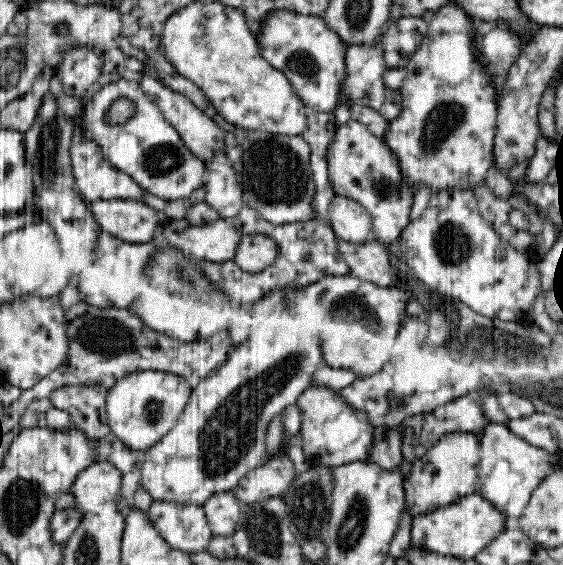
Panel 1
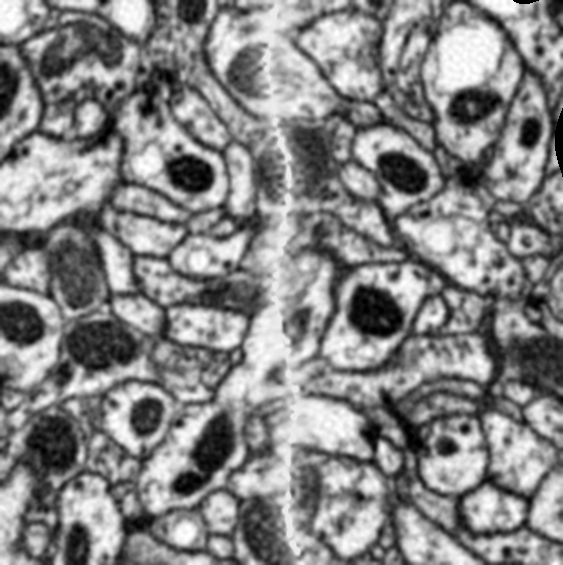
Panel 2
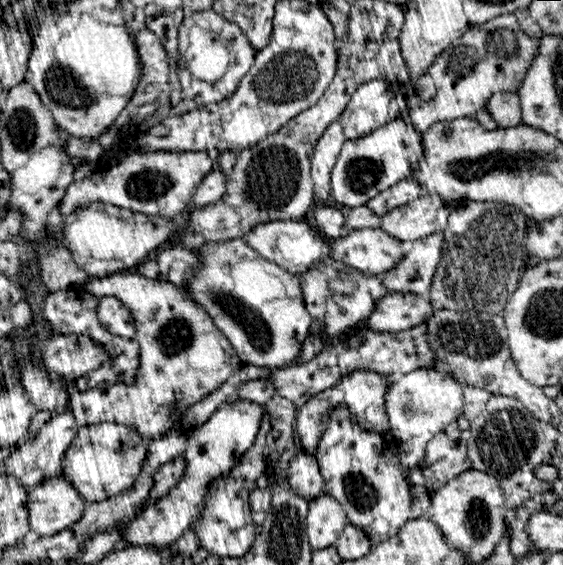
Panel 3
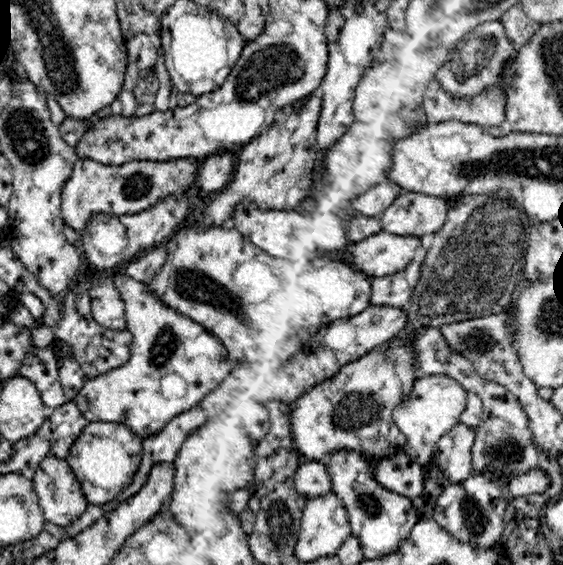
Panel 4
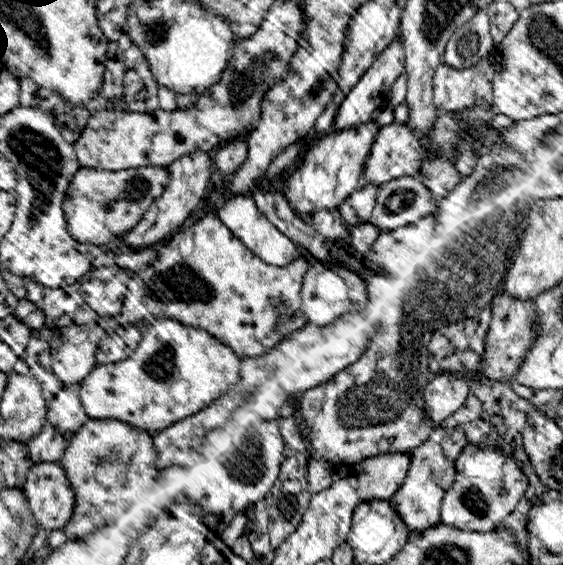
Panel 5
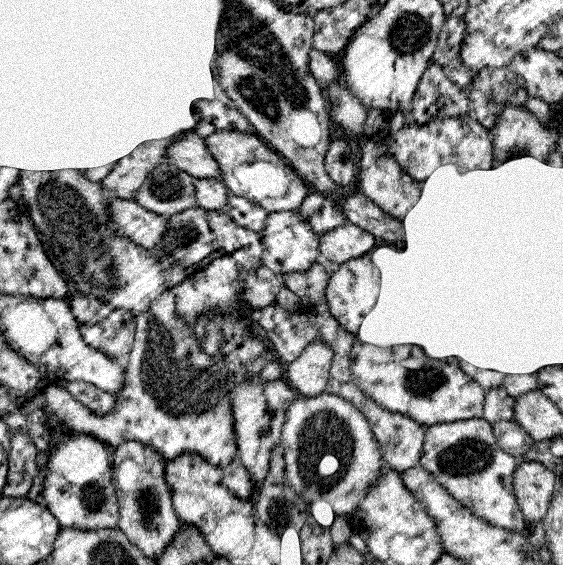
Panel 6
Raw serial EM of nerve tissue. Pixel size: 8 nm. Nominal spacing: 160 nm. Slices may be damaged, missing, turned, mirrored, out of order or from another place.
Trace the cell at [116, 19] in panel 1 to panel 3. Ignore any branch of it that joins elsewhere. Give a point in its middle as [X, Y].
[491, 58]

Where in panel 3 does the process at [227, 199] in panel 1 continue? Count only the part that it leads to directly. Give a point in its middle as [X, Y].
[325, 152]

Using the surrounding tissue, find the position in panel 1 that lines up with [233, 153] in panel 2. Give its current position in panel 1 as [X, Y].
[217, 144]

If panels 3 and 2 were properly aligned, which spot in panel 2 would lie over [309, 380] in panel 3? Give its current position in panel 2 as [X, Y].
[249, 393]

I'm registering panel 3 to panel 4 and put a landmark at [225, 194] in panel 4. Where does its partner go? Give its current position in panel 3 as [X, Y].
[222, 196]

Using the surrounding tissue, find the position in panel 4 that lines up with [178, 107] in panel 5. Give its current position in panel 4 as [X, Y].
[177, 107]

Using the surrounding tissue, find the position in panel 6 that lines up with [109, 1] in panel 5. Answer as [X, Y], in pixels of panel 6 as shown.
[443, 0]

